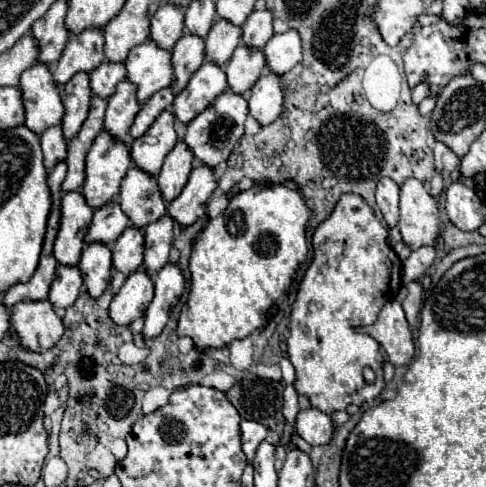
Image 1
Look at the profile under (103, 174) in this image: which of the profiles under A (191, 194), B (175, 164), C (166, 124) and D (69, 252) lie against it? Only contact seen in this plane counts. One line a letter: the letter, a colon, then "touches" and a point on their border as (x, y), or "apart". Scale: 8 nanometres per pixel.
A: apart
B: apart
C: touches (129, 153)
D: touches (85, 201)

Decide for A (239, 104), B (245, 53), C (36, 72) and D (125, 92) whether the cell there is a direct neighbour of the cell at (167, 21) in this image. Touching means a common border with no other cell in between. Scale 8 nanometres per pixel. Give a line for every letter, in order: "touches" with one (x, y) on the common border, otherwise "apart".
A: apart
B: apart
C: apart
D: apart

